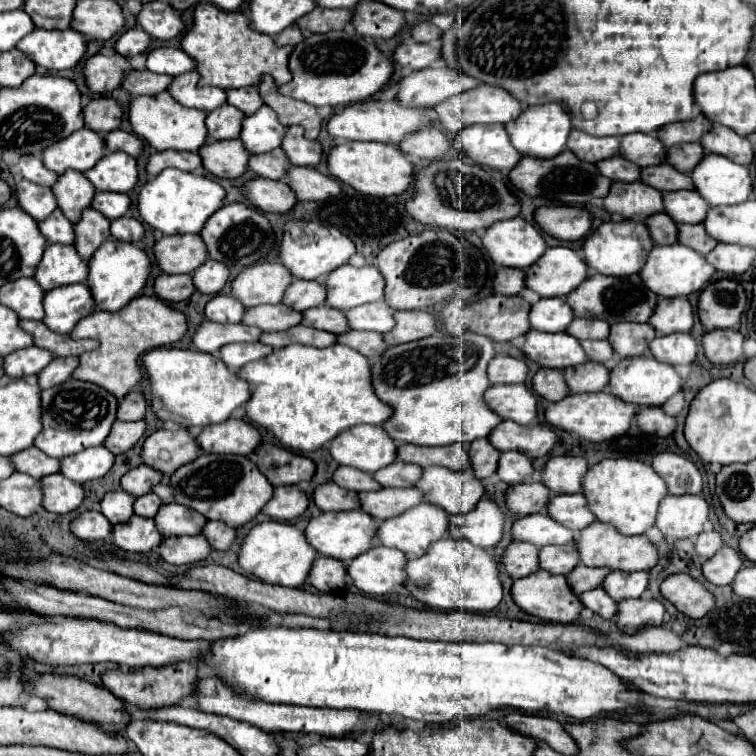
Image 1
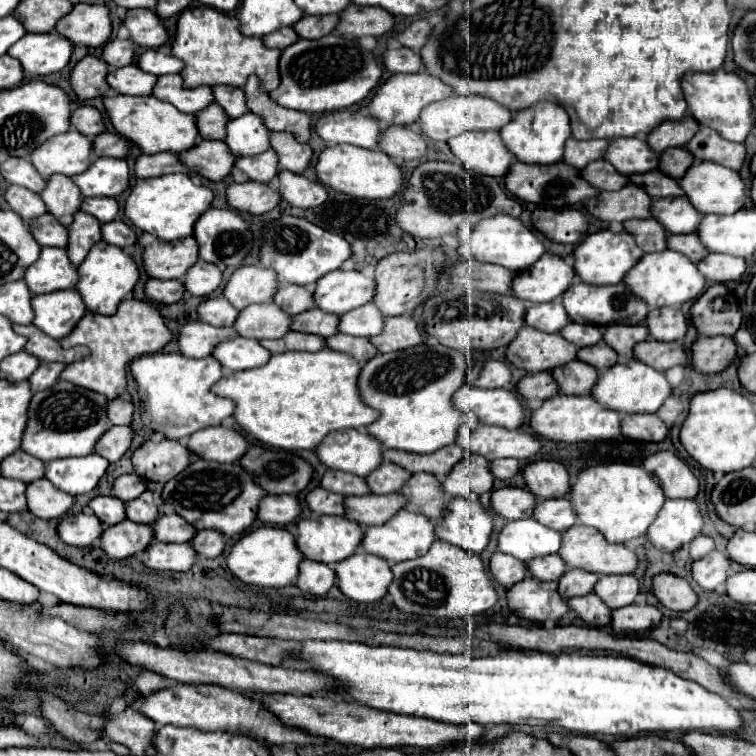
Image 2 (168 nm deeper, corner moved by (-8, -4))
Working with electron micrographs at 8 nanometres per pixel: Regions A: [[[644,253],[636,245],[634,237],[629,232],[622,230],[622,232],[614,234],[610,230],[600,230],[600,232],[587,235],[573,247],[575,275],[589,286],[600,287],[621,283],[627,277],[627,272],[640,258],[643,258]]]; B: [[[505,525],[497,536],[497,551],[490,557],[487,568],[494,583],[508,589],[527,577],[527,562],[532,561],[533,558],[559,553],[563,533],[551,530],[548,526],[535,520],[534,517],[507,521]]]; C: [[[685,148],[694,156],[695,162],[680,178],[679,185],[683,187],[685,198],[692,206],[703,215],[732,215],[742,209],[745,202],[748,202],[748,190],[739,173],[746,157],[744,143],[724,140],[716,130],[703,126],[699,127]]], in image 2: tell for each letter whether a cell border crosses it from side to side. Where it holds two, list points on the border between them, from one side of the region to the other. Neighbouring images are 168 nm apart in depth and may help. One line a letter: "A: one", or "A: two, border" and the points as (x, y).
A: one
B: two, border (496, 551), (513, 555), (526, 563)
C: two, border (695, 161), (714, 161), (717, 164), (738, 171)

